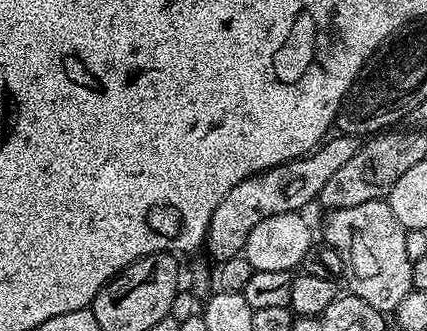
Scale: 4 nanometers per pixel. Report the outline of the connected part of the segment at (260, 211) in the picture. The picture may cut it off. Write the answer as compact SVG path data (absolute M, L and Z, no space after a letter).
M336 134L325 139L319 148L306 156L300 156L297 160L291 160L273 168L267 168L257 176L251 176L238 182L238 186L230 189L226 198L222 198L222 202L218 202L218 206L210 218L210 226L207 236L204 238L203 247L208 248L209 254L214 258L213 261L229 260L241 255L250 230L254 230L254 226L258 226L258 222L266 222L266 218L274 218L274 214L300 212L311 200L313 203L319 197L322 186L326 186L326 182L330 182L330 177L345 162L350 162L350 158L354 158L354 154L358 154L361 143L362 140L359 136Z

